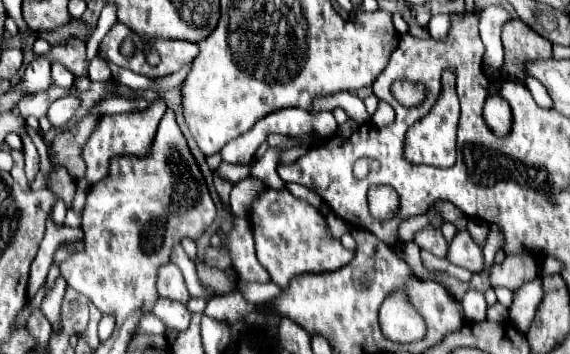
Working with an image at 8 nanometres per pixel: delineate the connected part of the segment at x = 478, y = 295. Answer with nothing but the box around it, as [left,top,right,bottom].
[462,290,486,322]

